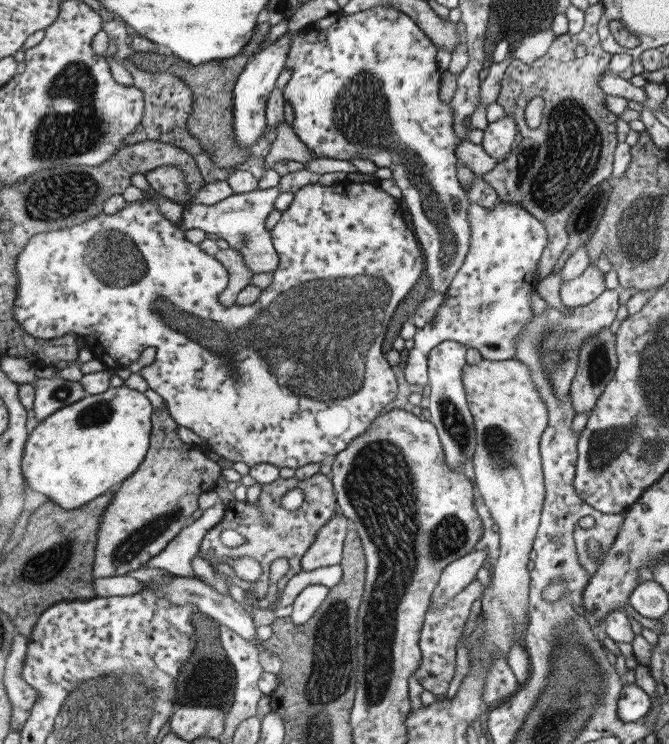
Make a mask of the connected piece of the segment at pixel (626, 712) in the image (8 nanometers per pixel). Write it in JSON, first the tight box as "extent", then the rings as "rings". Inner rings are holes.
{"extent":[618,683,652,722],"rings":[[[631,683],[622,686],[618,700],[618,717],[628,722],[640,722],[652,706],[649,694],[640,686]]]}

